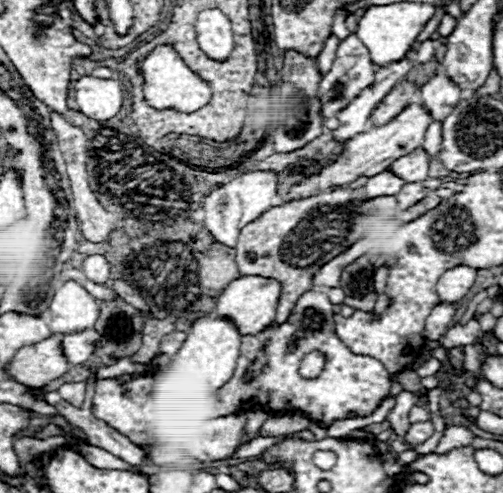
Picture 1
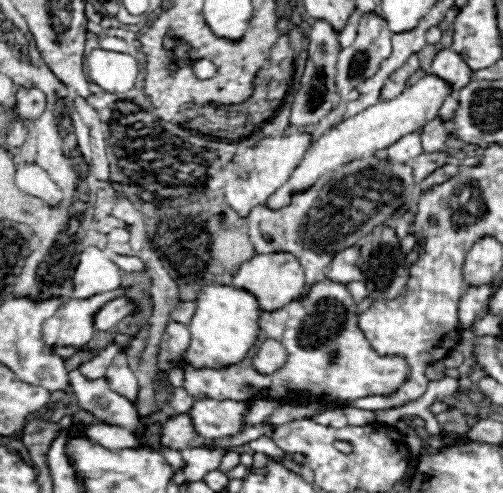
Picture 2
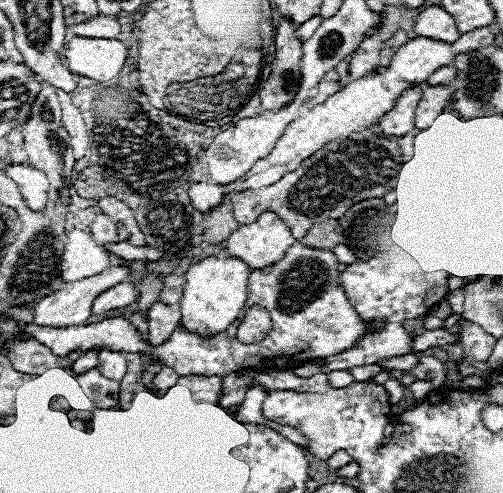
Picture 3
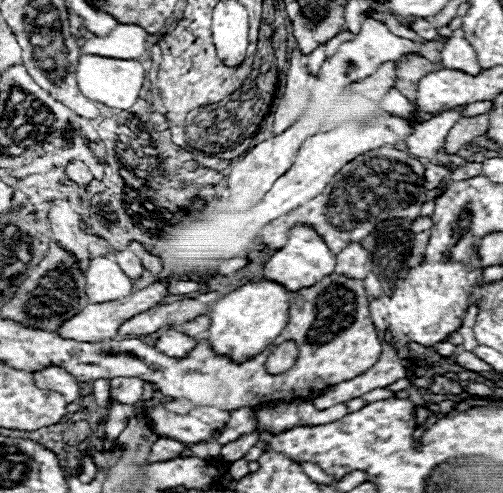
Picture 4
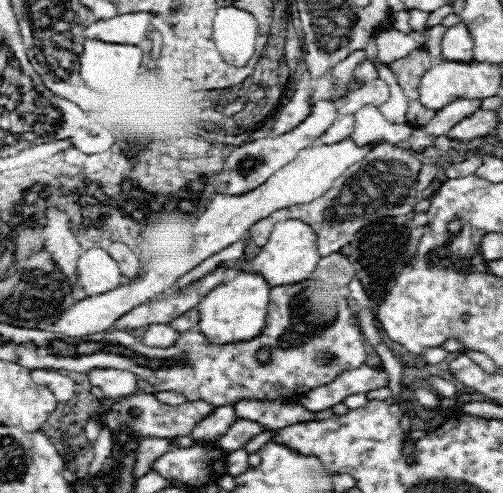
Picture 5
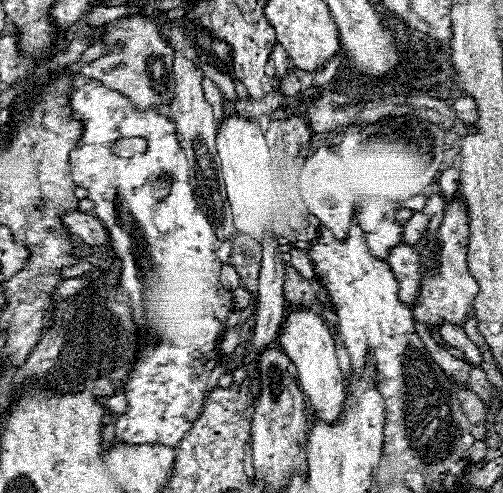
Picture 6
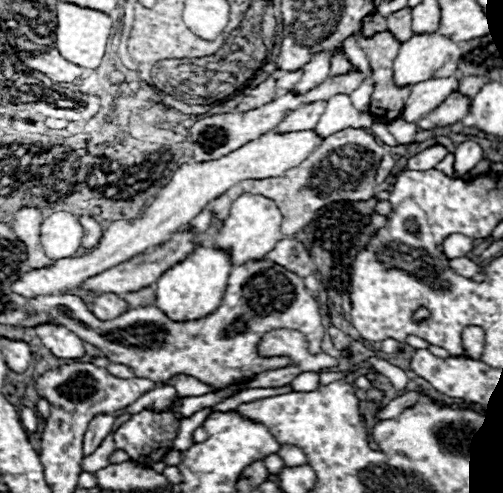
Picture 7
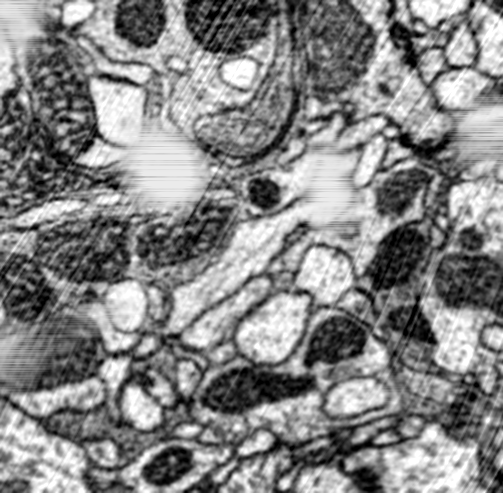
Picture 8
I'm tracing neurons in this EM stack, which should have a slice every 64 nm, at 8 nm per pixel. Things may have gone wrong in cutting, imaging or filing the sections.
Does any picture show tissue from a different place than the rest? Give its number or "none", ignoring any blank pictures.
6

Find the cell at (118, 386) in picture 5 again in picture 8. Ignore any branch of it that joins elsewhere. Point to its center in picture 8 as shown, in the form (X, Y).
(139, 409)

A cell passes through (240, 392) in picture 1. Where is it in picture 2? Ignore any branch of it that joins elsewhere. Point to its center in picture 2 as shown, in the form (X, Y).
(331, 365)

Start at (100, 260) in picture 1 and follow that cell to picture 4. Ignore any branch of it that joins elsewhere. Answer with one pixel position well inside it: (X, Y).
(131, 264)

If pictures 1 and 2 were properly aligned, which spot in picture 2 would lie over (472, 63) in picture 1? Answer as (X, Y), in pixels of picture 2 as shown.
(480, 47)

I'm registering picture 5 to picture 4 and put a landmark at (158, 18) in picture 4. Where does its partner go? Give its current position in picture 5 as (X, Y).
(158, 7)

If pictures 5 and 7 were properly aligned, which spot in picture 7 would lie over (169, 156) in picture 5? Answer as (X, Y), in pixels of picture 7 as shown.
(137, 126)

